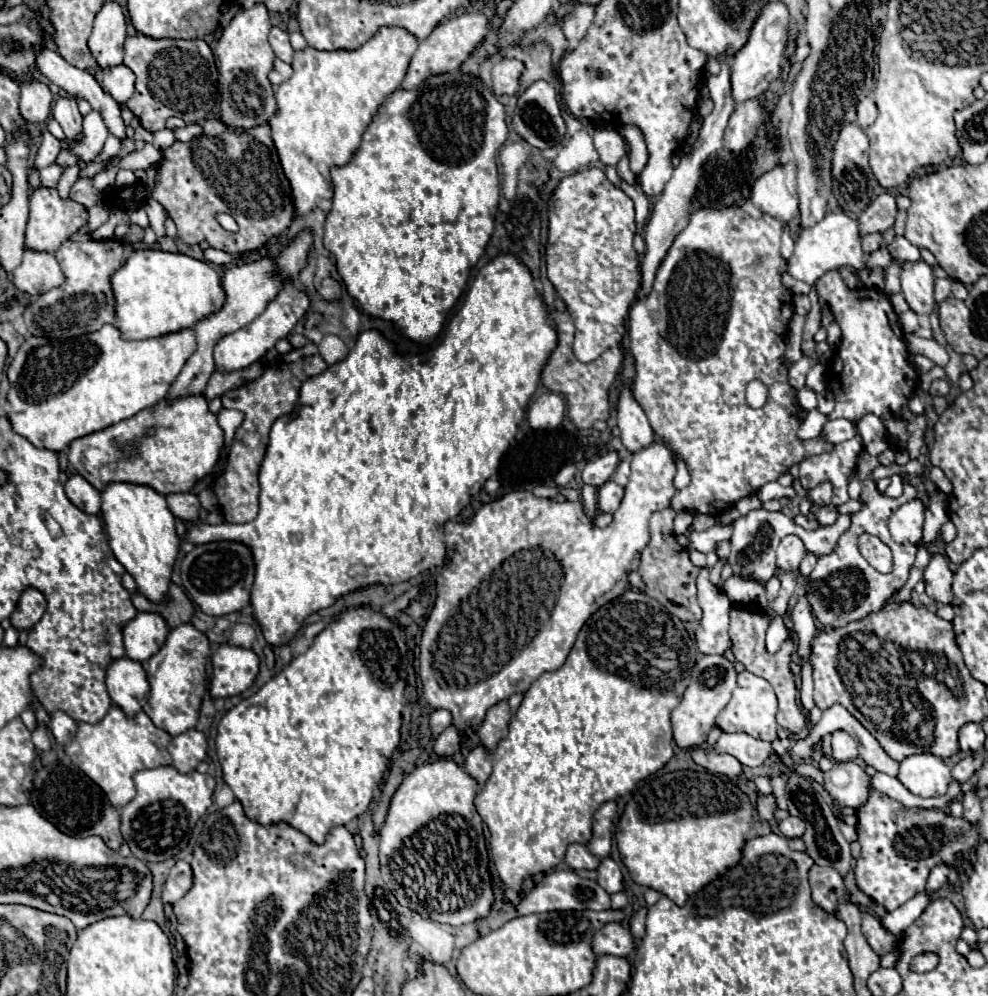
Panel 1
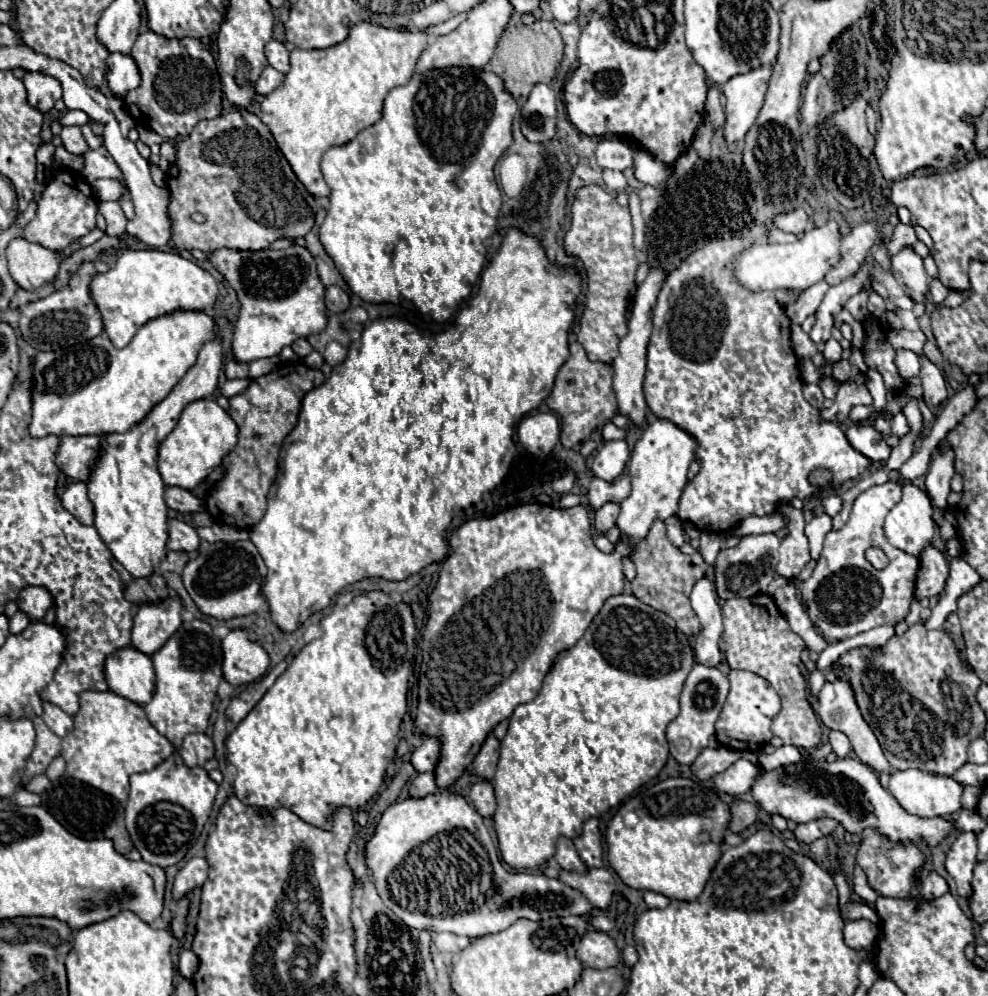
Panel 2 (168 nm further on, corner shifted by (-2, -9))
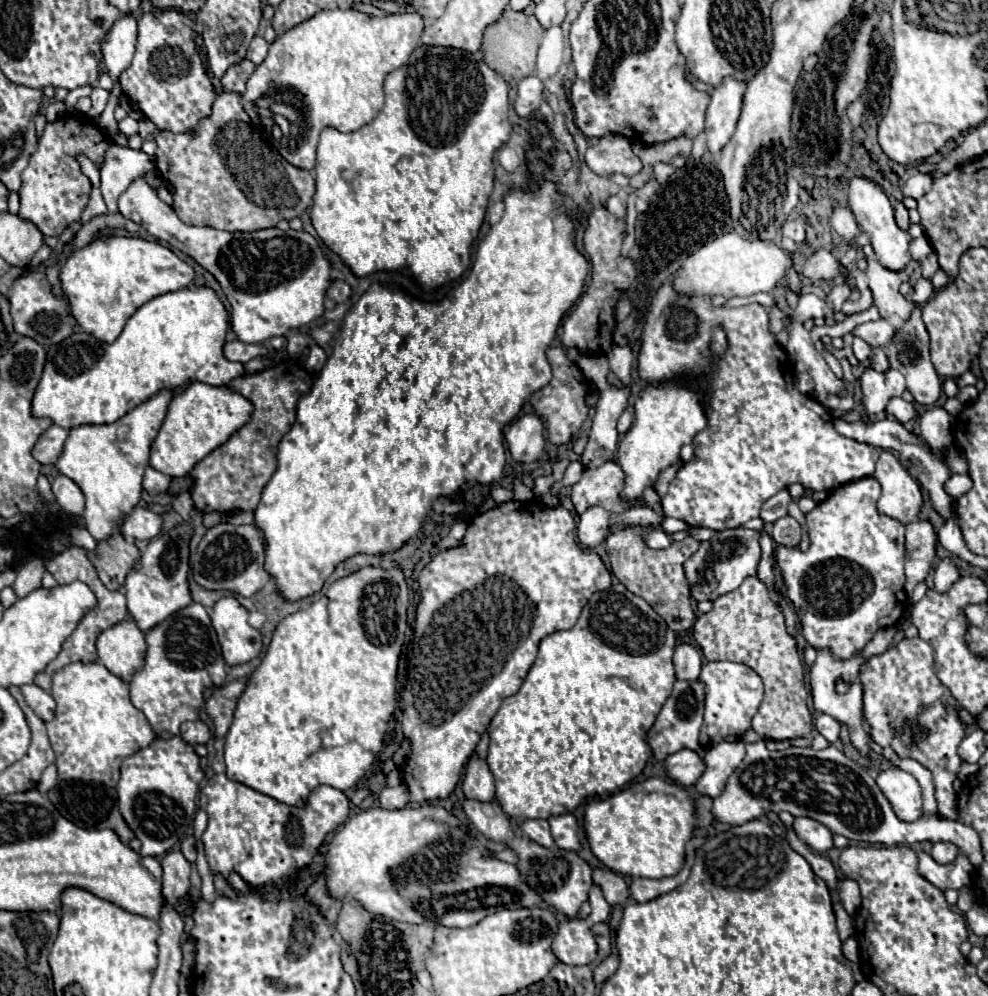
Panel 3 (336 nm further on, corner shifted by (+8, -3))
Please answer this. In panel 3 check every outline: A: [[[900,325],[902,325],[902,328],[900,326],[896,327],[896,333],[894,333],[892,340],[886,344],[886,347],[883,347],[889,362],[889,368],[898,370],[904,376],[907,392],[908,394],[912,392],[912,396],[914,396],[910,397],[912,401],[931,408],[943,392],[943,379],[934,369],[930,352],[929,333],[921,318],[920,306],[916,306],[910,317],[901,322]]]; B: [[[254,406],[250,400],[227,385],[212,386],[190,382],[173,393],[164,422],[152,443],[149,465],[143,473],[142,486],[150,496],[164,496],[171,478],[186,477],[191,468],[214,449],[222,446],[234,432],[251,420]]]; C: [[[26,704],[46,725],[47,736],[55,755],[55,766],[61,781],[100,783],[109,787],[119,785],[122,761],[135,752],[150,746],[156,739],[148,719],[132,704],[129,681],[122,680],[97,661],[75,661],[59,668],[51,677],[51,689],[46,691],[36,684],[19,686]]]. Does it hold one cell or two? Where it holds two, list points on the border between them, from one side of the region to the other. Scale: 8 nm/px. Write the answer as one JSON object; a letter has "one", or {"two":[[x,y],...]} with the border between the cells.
{"A":"one","B":{"two":[[149,464],[151,467],[171,477]]},"C":{"two":[[49,691],[55,701],[55,708],[53,717],[45,722]]}}

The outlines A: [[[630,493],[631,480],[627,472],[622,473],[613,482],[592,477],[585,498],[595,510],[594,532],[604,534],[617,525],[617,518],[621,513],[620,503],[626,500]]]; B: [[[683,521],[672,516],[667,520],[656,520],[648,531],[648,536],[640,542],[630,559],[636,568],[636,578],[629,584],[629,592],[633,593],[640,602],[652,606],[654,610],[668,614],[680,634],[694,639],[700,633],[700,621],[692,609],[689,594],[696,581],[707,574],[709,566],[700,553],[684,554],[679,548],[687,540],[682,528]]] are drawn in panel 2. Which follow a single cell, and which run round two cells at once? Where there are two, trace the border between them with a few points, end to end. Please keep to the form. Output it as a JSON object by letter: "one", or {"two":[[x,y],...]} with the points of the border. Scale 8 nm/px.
{"A":{"two":[[619,503],[605,501],[595,510]]},"B":{"two":[[664,521],[663,524],[667,538],[678,548]]}}

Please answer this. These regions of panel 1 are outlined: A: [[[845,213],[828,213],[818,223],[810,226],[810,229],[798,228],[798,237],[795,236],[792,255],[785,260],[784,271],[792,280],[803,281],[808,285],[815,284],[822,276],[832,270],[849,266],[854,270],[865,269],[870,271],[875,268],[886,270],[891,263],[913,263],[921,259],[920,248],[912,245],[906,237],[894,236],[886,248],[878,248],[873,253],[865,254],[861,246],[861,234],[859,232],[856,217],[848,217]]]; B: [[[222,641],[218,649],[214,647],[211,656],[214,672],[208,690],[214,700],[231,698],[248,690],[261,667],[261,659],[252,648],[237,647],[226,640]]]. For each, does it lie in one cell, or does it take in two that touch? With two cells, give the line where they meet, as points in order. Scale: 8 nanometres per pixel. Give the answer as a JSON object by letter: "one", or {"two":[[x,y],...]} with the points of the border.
{"A":"one","B":"one"}

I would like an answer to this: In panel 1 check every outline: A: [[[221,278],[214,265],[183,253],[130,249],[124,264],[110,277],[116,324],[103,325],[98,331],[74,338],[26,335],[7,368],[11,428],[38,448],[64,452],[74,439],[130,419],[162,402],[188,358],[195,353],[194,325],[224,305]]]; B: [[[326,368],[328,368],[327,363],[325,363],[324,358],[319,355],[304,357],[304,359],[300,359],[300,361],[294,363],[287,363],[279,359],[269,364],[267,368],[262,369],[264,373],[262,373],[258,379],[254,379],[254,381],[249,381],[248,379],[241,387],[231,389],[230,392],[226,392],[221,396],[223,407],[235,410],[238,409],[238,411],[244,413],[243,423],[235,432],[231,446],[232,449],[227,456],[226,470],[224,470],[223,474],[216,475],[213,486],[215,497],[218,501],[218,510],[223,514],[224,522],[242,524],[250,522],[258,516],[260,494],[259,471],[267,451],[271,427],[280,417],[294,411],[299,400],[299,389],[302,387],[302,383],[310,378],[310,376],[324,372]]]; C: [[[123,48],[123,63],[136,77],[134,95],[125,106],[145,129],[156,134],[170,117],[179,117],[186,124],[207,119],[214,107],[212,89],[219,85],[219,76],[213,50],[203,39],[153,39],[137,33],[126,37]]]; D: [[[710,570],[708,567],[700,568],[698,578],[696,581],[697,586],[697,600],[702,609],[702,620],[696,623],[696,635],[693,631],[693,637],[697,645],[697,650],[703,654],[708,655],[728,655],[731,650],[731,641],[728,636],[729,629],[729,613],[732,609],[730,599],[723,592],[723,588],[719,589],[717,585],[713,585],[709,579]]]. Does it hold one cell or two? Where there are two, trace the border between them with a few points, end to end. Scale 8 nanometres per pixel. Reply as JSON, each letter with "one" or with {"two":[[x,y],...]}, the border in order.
{"A":{"two":[[116,324],[126,340],[150,338],[180,328],[192,328]]},"B":"one","C":"one","D":"one"}

